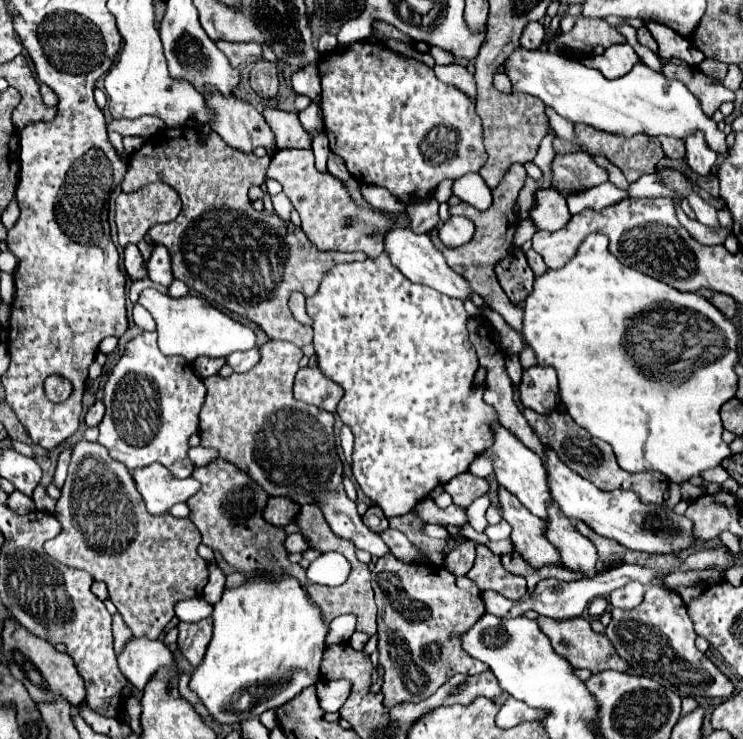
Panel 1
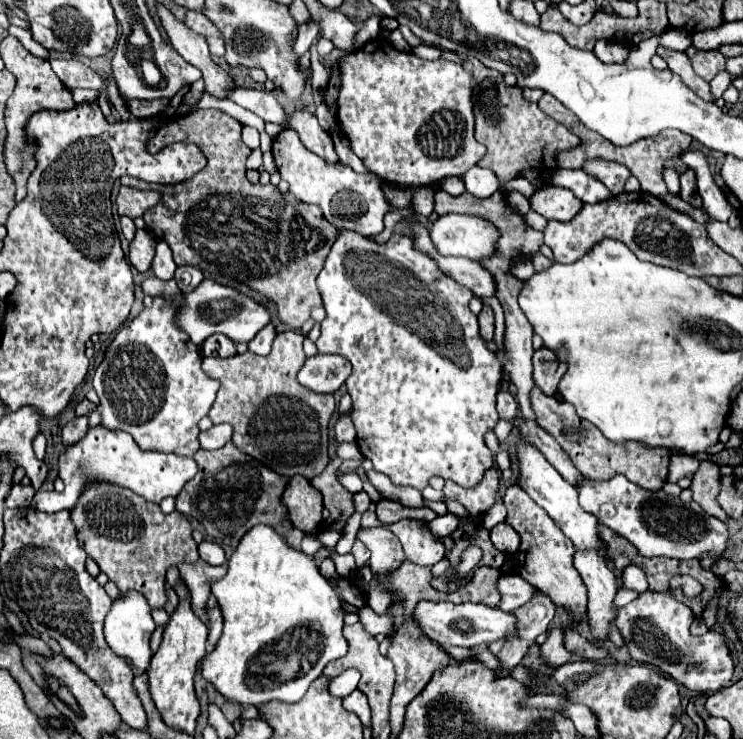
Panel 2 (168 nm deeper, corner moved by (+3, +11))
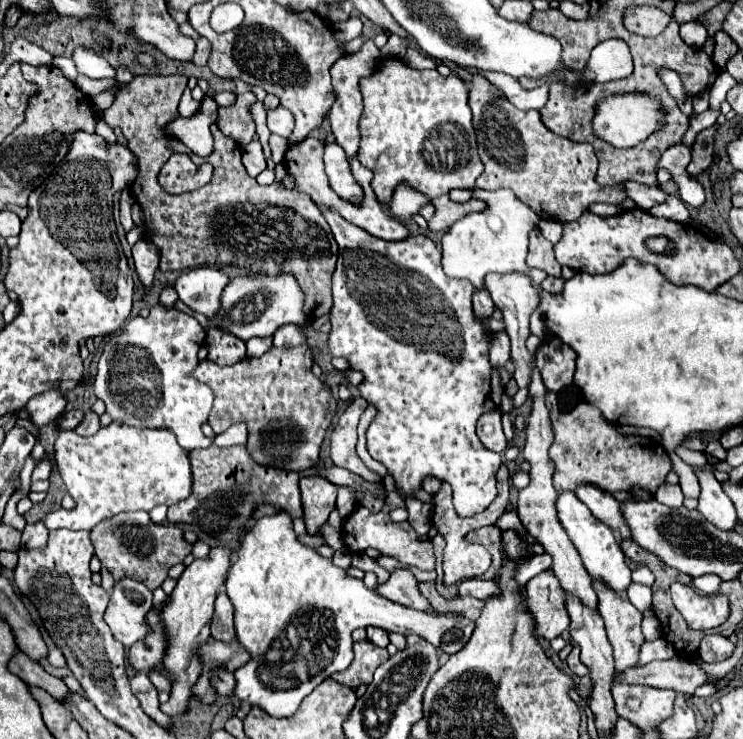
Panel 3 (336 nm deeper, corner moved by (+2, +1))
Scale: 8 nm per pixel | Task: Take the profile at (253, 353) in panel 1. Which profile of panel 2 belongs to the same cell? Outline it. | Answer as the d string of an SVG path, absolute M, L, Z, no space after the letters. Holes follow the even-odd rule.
M266 325L256 333L252 341L248 341L248 351L254 355L268 355L272 347L272 339L274 339L274 327Z

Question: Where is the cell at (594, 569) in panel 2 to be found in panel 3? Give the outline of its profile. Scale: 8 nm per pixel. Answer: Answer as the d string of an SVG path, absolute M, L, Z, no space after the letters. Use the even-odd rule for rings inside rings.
M593 579L593 585L599 595L599 611L613 647L615 673L621 675L623 671L639 665L639 651L645 643L641 613L629 603L627 595L617 595L615 591L609 591L609 587L601 587L597 579Z

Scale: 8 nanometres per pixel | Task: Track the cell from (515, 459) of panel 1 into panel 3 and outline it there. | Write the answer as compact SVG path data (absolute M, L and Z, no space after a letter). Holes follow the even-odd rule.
M573 493L559 495L559 499L557 499L557 513L559 513L559 521L561 521L563 529L567 531L569 539L577 547L577 551L579 551L579 555L583 559L583 565L589 571L589 575L593 579L603 581L603 585L607 585L613 591L625 593L627 587L631 585L631 569L627 565L627 557L623 555L621 545L619 545L617 537L615 537L615 533L609 527L605 527L605 523L597 521L593 517L593 513L587 509L587 505L581 503L577 499L577 495L573 495Z

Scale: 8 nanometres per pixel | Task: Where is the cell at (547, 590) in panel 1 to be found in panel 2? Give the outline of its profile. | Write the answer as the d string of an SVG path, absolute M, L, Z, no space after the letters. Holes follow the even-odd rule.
M518 575L512 577L500 577L498 581L498 589L502 593L502 601L500 601L500 609L502 611L516 611L518 607L526 605L536 593L540 593L534 585L530 585L528 581L524 581Z

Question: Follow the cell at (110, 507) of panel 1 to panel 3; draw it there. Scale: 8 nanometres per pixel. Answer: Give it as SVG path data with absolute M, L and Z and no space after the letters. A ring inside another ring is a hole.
M145 511L121 513L105 523L99 523L95 529L91 529L91 541L95 545L95 555L115 579L133 577L151 589L161 587L169 569L191 553L191 545L183 539L183 531L179 527L173 525L171 533L171 527L167 525L153 525Z

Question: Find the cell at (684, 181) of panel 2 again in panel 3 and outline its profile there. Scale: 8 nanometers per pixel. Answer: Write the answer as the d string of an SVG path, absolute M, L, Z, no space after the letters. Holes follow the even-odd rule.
M715 123L713 127L701 131L701 135L697 135L695 143L693 143L693 159L689 163L689 173L693 177L699 177L711 163L713 163L713 141L715 135L719 131L719 123Z

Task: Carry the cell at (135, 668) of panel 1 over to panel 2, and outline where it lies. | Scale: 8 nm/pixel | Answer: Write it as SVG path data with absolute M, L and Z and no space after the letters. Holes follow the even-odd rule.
M128 591L122 599L114 601L108 617L106 617L106 625L104 625L104 637L106 637L106 643L108 647L122 659L130 661L136 669L144 671L148 667L148 661L152 657L152 651L150 651L150 637L152 637L152 631L156 629L156 623L152 621L152 615L150 615L150 607L148 603L144 601L144 597L140 597L140 593L136 591Z

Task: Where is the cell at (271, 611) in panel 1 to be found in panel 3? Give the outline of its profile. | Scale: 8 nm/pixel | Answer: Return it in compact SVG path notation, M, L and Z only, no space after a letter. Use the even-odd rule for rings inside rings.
M279 509L277 515L269 515L255 521L255 525L243 535L237 551L237 561L231 565L225 587L235 607L237 639L251 653L251 661L235 671L235 697L265 709L273 717L293 715L301 701L321 681L331 677L335 671L343 671L345 667L349 667L353 657L347 657L347 649L353 649L351 631L357 627L373 625L403 635L419 635L435 647L445 649L445 653L449 655L461 651L461 647L469 641L475 629L475 623L467 617L445 617L435 613L413 611L365 587L361 579L347 575L347 571L335 567L331 559L319 555L313 547L303 545L293 531L293 517L285 509Z

